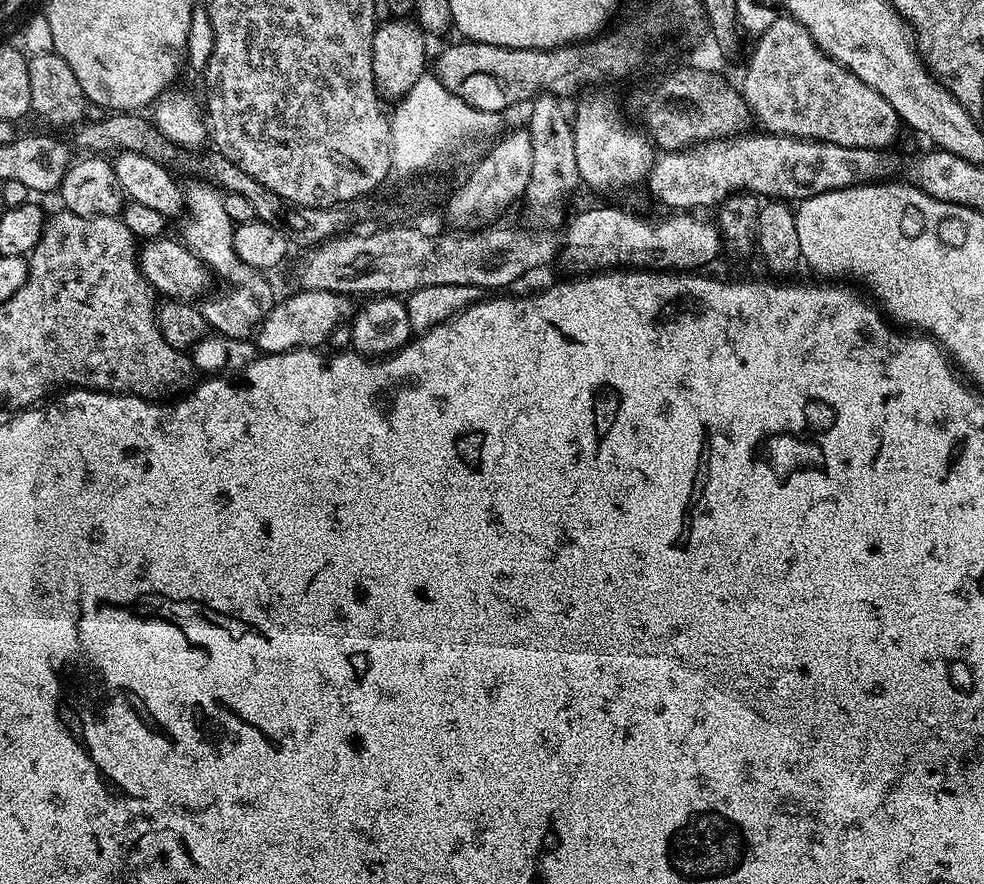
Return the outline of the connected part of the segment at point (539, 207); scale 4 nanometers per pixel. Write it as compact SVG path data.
M541 94L531 101L526 121L534 154L530 169L530 186L526 186L522 200L524 204L528 203L529 214L540 223L540 226L547 226L552 230L559 229L560 219L561 224L565 219L564 212L560 209L564 199L582 184L578 174L578 161L574 155L572 121L569 113L564 113L564 108L560 104L563 103L557 97Z

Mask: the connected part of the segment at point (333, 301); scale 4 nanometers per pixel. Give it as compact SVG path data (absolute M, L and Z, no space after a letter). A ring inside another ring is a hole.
M296 290L293 296L277 299L272 309L264 315L264 320L254 333L254 341L261 353L289 352L295 348L319 349L323 340L327 341L336 328L341 327L342 322L347 321L353 315L354 304L347 296L338 292L326 292L324 290Z

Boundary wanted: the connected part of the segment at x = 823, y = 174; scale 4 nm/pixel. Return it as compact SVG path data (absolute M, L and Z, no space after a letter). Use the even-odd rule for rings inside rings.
M741 134L678 152L661 151L653 159L646 189L668 210L715 209L733 192L751 192L760 198L799 202L814 194L842 190L855 184L870 184L891 177L896 164L878 148L847 148L802 140L798 136Z

